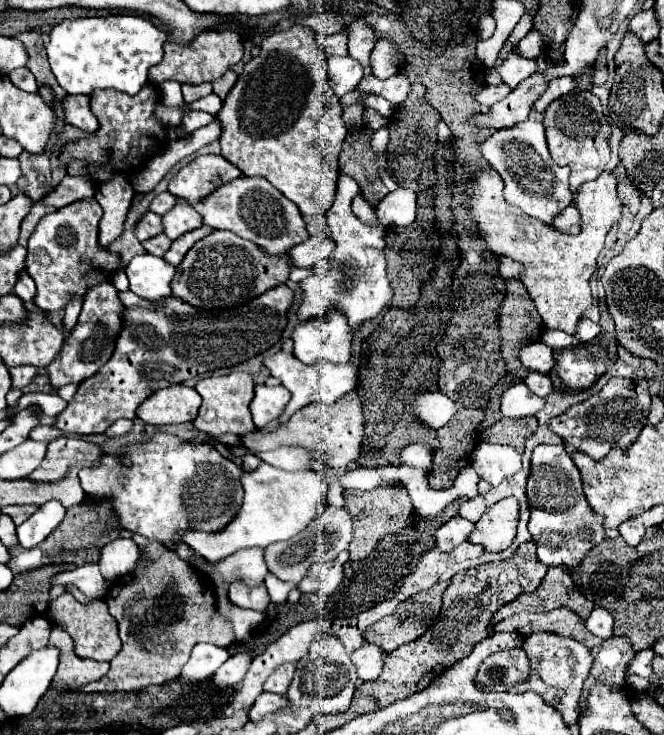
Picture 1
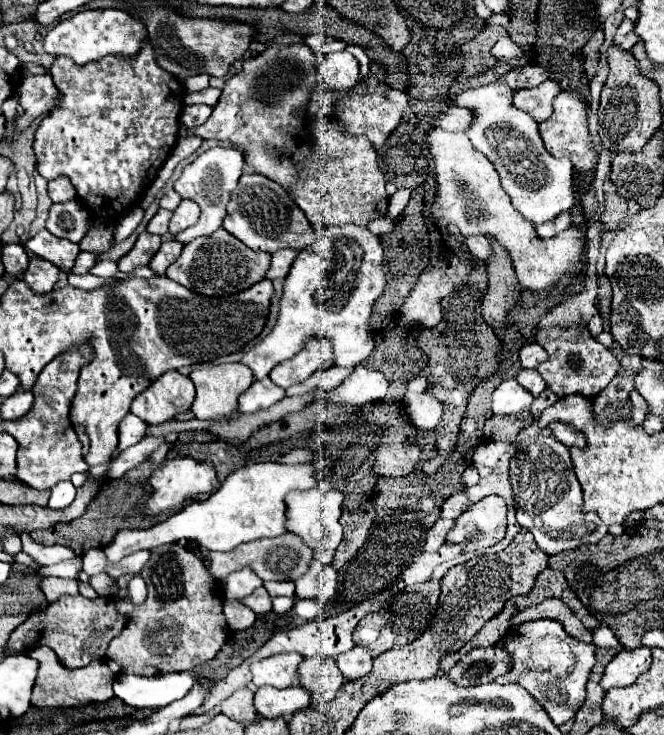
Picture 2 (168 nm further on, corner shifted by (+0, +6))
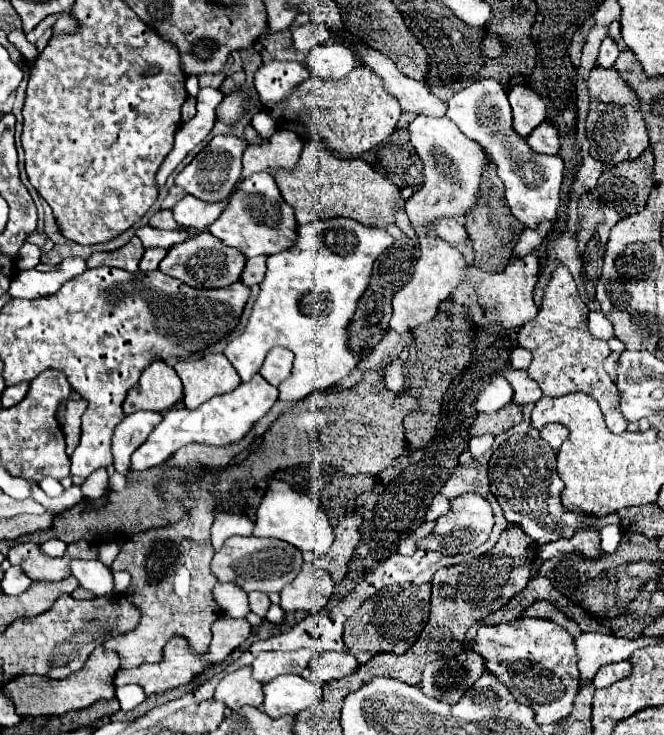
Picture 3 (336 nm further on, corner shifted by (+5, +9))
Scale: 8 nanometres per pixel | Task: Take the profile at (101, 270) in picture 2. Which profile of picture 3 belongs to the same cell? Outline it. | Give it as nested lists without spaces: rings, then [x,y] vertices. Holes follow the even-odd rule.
[[[63,258],[53,270],[37,272],[37,270],[23,270],[11,282],[8,293],[13,298],[47,298],[53,296],[67,280],[83,274],[87,270],[83,258]]]

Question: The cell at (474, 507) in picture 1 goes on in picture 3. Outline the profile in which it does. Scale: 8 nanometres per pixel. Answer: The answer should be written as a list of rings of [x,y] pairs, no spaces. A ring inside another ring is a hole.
[[[437,494],[431,502],[431,506],[427,508],[427,514],[425,514],[425,520],[431,522],[431,520],[437,520],[439,516],[443,516],[445,512],[449,512],[449,498],[445,498],[443,494]]]

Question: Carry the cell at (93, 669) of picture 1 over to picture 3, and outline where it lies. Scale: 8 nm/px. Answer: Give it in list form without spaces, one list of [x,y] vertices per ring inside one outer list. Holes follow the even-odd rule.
[[[97,646],[93,650],[93,656],[89,656],[89,660],[85,662],[85,668],[81,668],[81,672],[75,672],[65,680],[53,680],[45,676],[17,676],[9,684],[5,684],[5,696],[9,696],[19,716],[61,716],[69,710],[87,708],[101,698],[113,698],[113,676],[119,668],[119,656],[115,652],[105,650],[103,646]]]

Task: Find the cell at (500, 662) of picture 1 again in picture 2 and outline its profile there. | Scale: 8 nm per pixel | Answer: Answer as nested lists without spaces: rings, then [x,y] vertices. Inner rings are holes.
[[[478,647],[476,651],[470,651],[462,661],[458,661],[448,675],[460,685],[482,685],[490,683],[500,675],[506,675],[512,667],[512,659],[508,651],[502,651],[502,647]]]

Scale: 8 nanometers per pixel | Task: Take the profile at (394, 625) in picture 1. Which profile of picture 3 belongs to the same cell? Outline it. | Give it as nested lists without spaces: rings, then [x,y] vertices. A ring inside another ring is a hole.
[[[403,584],[403,586],[387,586],[373,594],[365,604],[345,622],[343,642],[349,652],[357,658],[359,664],[365,664],[377,652],[403,654],[407,652],[419,638],[421,630],[429,618],[429,594],[431,584]]]

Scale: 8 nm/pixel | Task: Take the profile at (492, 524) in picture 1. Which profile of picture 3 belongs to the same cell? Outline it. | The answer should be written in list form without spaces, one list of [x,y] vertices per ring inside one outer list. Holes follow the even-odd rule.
[[[469,492],[469,494],[457,496],[457,498],[451,500],[449,512],[435,520],[433,532],[427,538],[423,538],[419,544],[429,548],[429,550],[437,550],[443,556],[465,554],[465,552],[471,552],[471,550],[479,548],[489,538],[491,528],[493,528],[493,510],[491,510],[489,502],[481,494]]]

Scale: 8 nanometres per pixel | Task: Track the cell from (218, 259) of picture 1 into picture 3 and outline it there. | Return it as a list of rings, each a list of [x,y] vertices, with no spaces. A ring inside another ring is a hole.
[[[203,232],[191,240],[175,244],[171,250],[167,250],[167,256],[159,264],[159,270],[163,274],[169,274],[193,288],[203,288],[203,286],[205,288],[225,288],[241,278],[243,268],[245,268],[243,254],[235,248],[225,246],[211,232]]]

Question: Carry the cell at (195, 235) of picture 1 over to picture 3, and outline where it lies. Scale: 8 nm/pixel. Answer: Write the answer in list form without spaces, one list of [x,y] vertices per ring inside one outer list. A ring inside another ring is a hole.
[[[149,248],[149,250],[145,250],[145,254],[143,254],[141,262],[139,262],[139,270],[141,270],[141,272],[157,270],[157,266],[159,266],[159,262],[165,258],[165,254],[167,254],[165,248]]]

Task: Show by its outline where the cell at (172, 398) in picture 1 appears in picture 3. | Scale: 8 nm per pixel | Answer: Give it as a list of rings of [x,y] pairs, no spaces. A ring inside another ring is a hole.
[[[153,362],[143,368],[137,386],[133,386],[123,402],[125,414],[133,414],[135,410],[153,410],[165,412],[167,406],[173,408],[183,398],[183,386],[177,372],[165,362]]]

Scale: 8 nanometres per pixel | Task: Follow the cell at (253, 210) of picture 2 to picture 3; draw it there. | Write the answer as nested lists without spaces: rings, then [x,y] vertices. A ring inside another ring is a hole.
[[[259,172],[237,186],[229,198],[229,206],[223,210],[219,220],[209,226],[209,232],[225,246],[237,248],[245,258],[271,256],[293,244],[293,238],[297,236],[297,222],[293,208],[289,208],[289,204],[281,198],[273,176]]]

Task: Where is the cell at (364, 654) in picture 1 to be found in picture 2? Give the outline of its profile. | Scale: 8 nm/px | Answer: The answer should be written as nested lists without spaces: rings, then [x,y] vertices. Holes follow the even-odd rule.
[[[354,647],[336,657],[336,665],[346,681],[356,681],[372,671],[372,655],[368,647]]]

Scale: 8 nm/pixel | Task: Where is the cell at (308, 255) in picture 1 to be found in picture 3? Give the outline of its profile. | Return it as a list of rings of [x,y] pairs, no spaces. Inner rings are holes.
[[[255,256],[255,258],[249,258],[245,262],[245,268],[241,272],[241,282],[247,284],[247,286],[255,286],[263,280],[265,276],[265,256]]]

